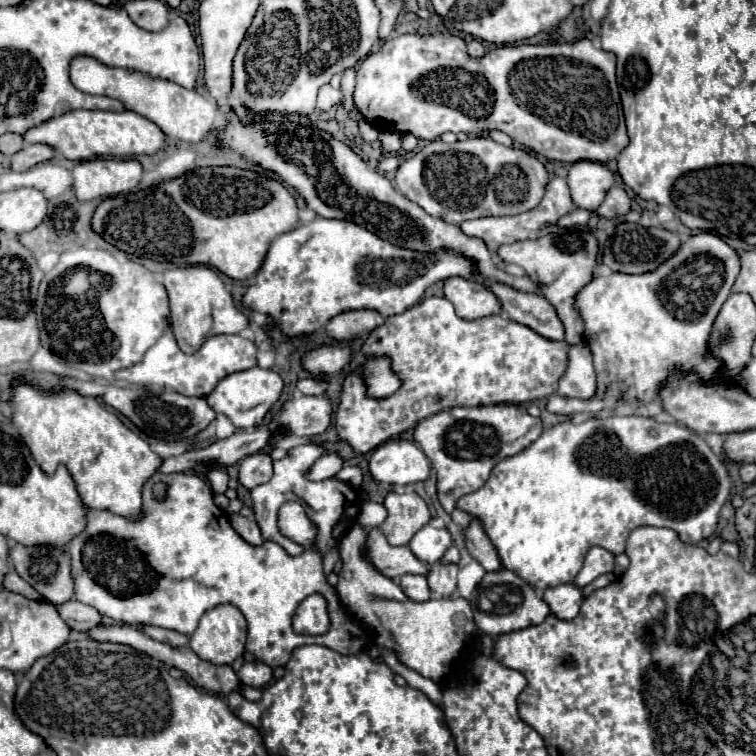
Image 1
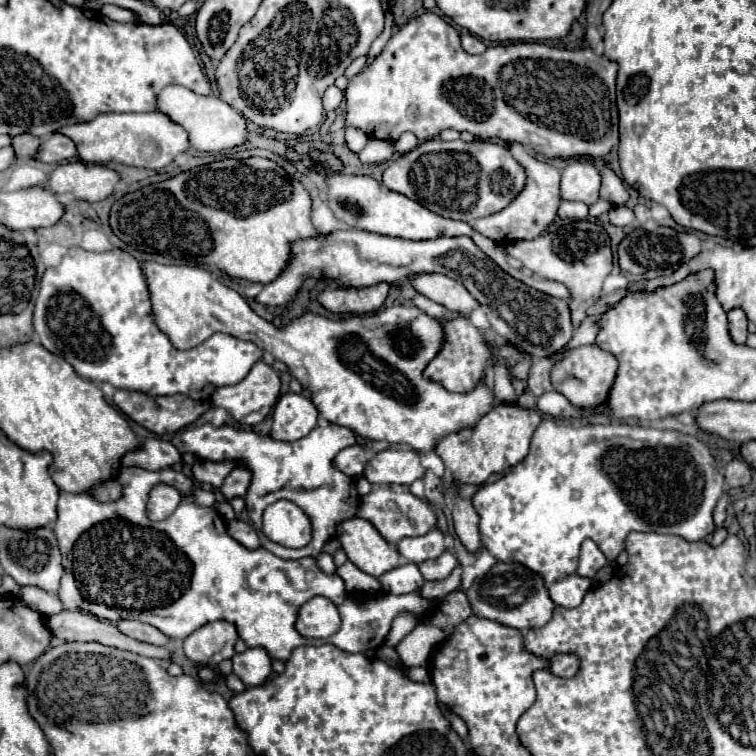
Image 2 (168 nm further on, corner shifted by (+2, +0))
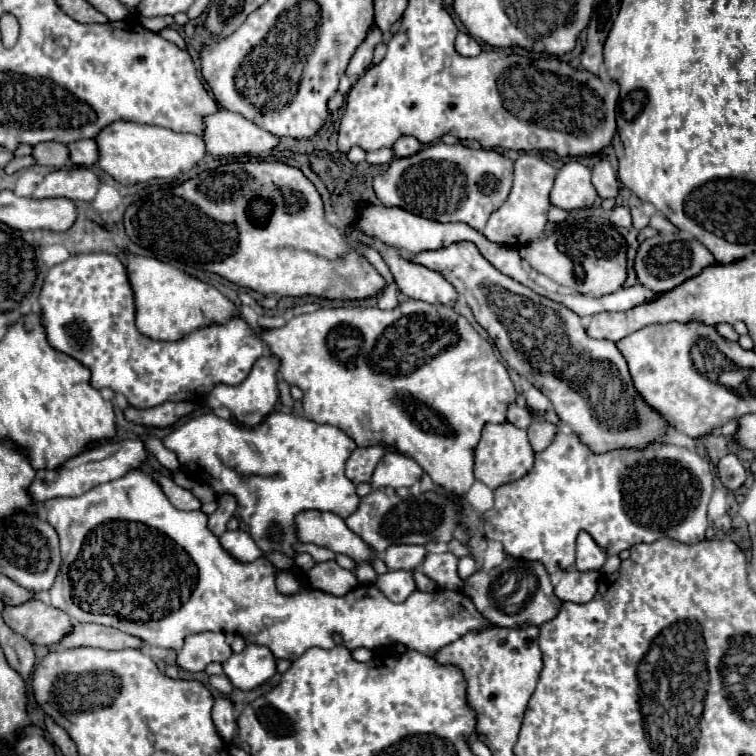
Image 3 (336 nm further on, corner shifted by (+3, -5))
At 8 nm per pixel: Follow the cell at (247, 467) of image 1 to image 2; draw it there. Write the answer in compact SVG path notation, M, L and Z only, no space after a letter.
M234 468L224 484L220 486L220 492L224 494L226 500L232 500L232 498L244 498L246 496L246 490L248 490L248 484L250 484L250 472L246 468Z

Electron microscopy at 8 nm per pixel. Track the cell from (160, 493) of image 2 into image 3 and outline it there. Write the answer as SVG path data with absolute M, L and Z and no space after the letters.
M155 475L157 481L163 485L163 491L167 493L167 499L169 499L173 507L177 509L183 509L183 511L193 511L193 509L201 509L201 501L187 489L179 487L173 479L169 477L163 477L163 475Z

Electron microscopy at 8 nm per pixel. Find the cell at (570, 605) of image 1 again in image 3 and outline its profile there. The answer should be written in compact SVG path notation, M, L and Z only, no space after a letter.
M567 569L559 585L555 587L555 595L561 601L587 603L597 593L598 583L602 577L602 574L597 571L579 573L577 569Z

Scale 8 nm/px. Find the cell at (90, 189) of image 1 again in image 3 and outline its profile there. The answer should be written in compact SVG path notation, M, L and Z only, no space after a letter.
M87 167L73 169L55 169L43 177L35 187L33 197L65 197L69 201L93 201L99 189L101 179Z

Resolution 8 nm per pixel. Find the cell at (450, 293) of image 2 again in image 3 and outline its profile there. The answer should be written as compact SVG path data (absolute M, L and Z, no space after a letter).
M389 247L383 253L385 263L389 265L393 279L399 287L399 291L403 295L407 295L409 299L417 299L417 301L425 301L425 303L441 303L447 307L453 307L457 301L457 291L455 287L445 281L439 273L423 267L423 265L415 265L411 261L407 261L397 249Z

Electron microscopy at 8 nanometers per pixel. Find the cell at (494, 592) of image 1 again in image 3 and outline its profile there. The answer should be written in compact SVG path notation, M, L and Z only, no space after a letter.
M507 557L499 567L491 571L477 571L469 579L465 579L463 593L475 603L477 611L497 627L513 627L523 629L529 625L543 625L551 621L561 607L553 593L553 585L545 567L537 561L523 561Z

